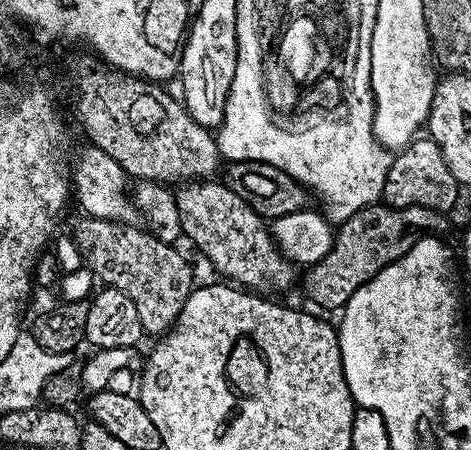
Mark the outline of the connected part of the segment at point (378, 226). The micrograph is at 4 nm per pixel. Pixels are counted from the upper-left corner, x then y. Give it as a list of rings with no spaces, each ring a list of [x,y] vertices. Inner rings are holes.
[[[383,203],[368,205],[358,210],[350,219],[339,222],[335,230],[332,246],[320,262],[311,266],[304,277],[304,289],[316,305],[324,309],[343,310],[344,305],[378,271],[394,263],[421,235],[444,235],[448,229],[449,218],[437,209],[426,207],[406,207],[394,209]]]

